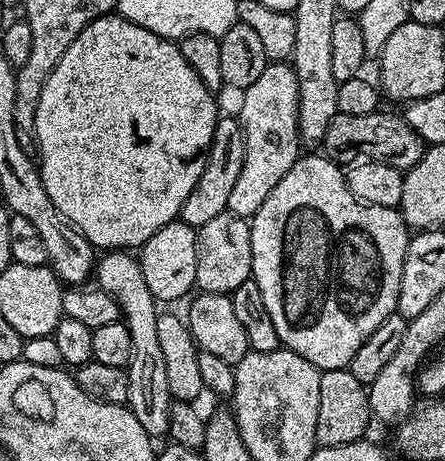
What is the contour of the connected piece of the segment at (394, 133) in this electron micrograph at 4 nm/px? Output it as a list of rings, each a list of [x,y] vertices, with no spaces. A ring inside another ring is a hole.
[[[376,110],[373,114],[345,114],[339,112],[327,123],[327,132],[321,141],[326,159],[336,165],[347,166],[356,158],[385,162],[389,166],[406,170],[423,157],[425,143],[407,124],[402,115]],[[336,160],[336,162],[334,161]]]

